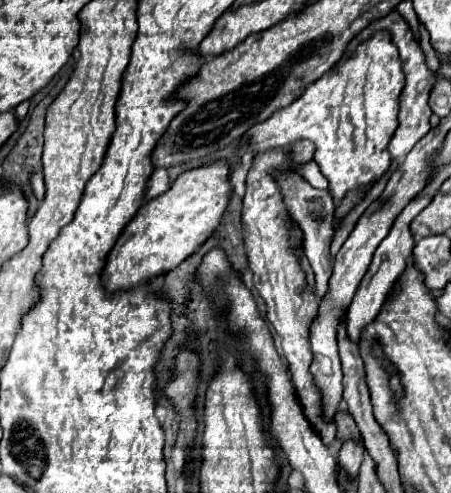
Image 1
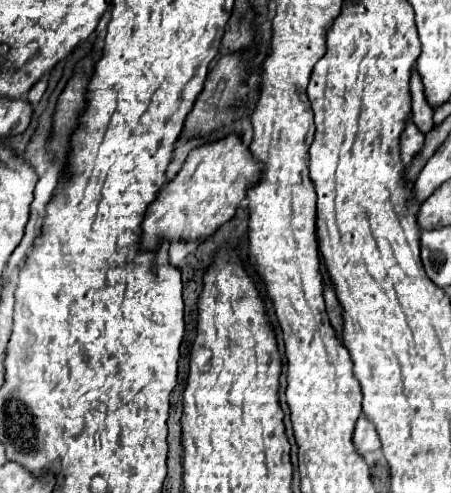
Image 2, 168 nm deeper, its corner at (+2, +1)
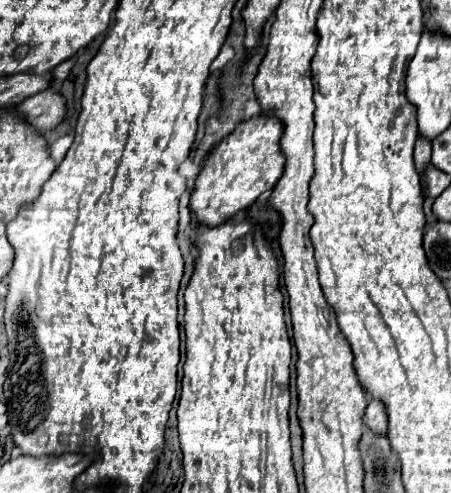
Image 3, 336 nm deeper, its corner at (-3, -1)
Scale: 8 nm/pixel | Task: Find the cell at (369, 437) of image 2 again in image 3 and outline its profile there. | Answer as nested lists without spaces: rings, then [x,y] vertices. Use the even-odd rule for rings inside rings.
[[[371,400],[367,406],[367,426],[377,432],[387,432],[387,412],[381,400]]]

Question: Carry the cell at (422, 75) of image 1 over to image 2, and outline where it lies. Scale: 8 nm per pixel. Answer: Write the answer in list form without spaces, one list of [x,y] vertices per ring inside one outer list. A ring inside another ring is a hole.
[[[408,116],[406,128],[400,136],[400,156],[402,156],[404,166],[410,164],[410,158],[414,156],[414,152],[418,152],[418,146],[422,146],[422,138],[424,138],[424,134],[418,130],[418,126]]]

